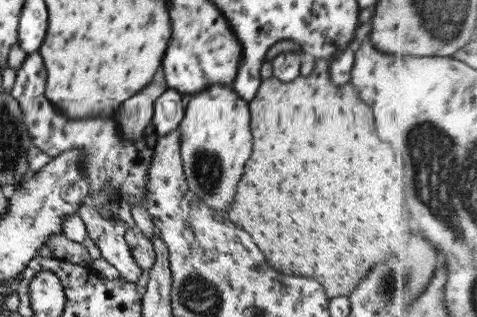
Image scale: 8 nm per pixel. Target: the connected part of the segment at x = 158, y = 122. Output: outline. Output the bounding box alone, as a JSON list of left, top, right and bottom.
[150,88,183,137]

